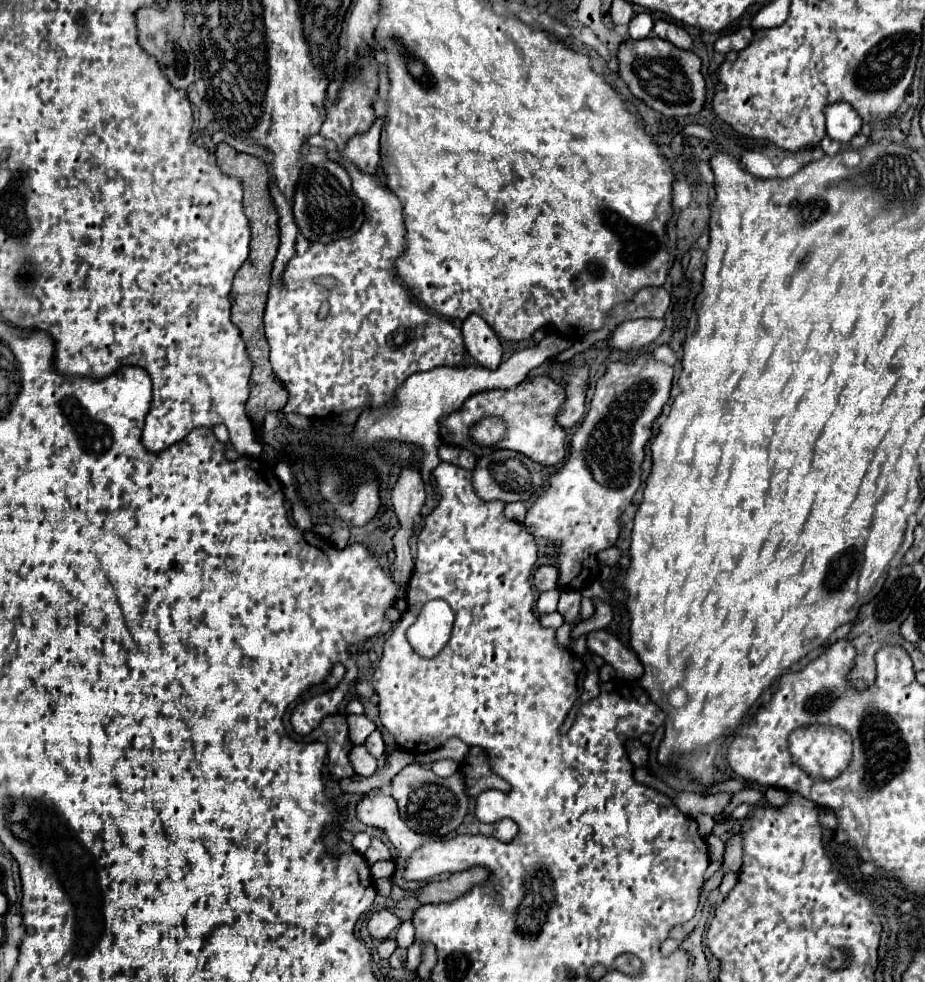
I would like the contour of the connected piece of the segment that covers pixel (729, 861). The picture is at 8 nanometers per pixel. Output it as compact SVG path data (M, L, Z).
M736 833L726 841L726 853L724 853L726 869L738 871L742 865L742 835Z

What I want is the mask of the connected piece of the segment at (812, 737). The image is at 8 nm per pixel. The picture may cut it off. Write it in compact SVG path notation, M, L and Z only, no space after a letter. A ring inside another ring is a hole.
M808 725L792 731L790 735L790 753L796 765L800 765L810 775L832 775L838 777L852 759L852 739L840 727L820 727Z

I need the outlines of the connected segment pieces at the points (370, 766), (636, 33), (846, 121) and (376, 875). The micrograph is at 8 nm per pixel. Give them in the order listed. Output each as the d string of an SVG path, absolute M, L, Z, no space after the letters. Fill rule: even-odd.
M364 745L354 747L354 749L350 751L350 763L352 763L354 771L356 771L358 775L364 775L364 777L374 775L374 771L376 771L376 759L366 751Z
M638 13L632 21L630 21L630 37L632 39L644 39L650 35L654 25L654 19L650 17L650 13Z
M848 103L828 105L824 115L826 115L826 133L830 135L830 139L840 143L848 143L862 127L862 117Z
M378 861L370 867L370 873L372 873L372 880L378 881L378 879L392 877L396 870L393 861Z

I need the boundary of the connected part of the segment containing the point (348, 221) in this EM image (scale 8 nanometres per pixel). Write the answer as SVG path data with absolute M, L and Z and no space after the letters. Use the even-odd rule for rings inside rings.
M322 161L318 165L302 167L294 193L294 219L300 233L310 243L332 243L352 237L360 229L364 213L360 197L356 197L356 193L352 191L346 169L334 161Z

